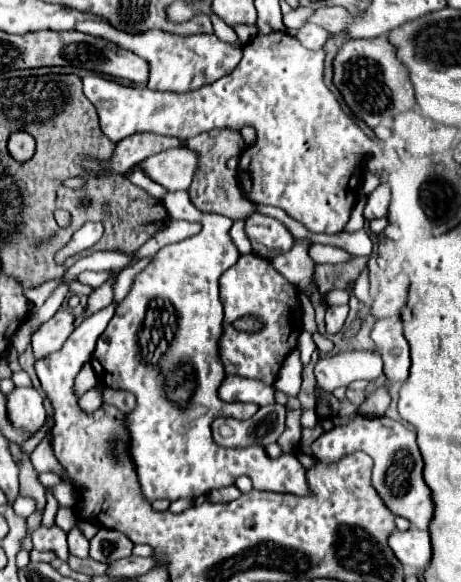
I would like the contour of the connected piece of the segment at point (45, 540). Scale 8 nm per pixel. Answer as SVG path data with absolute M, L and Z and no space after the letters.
M55 525L55 527L39 527L33 533L33 547L37 551L53 551L59 559L67 561L69 551L67 551L67 535Z

